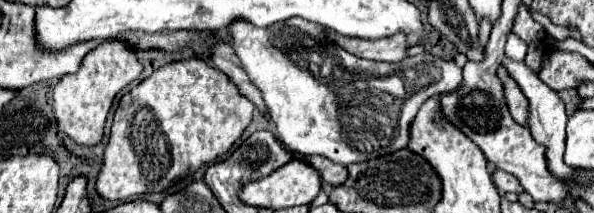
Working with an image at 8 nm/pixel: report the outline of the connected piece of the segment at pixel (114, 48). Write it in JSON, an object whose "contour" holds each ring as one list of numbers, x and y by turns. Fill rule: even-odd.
{"contour":[[102,42,96,50,84,56,80,70,76,74,66,74,54,88,54,116,58,128,66,132,76,144,94,146,102,140,104,124,108,110,116,94,138,80,142,64,136,58,136,52,120,42]]}

